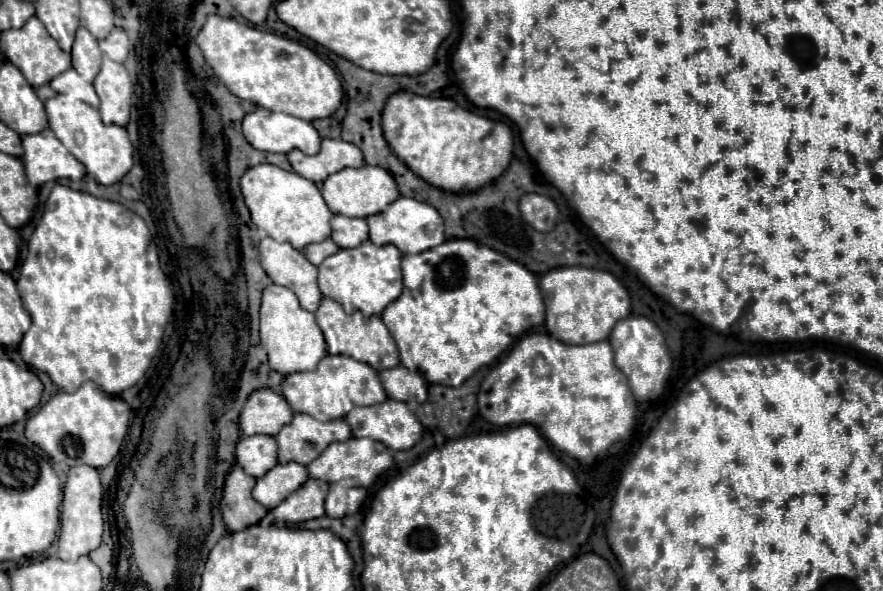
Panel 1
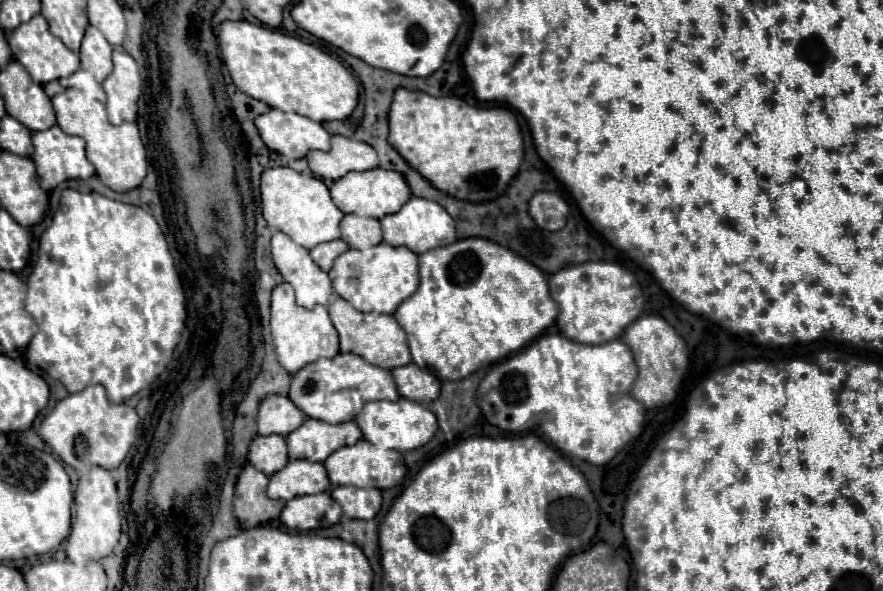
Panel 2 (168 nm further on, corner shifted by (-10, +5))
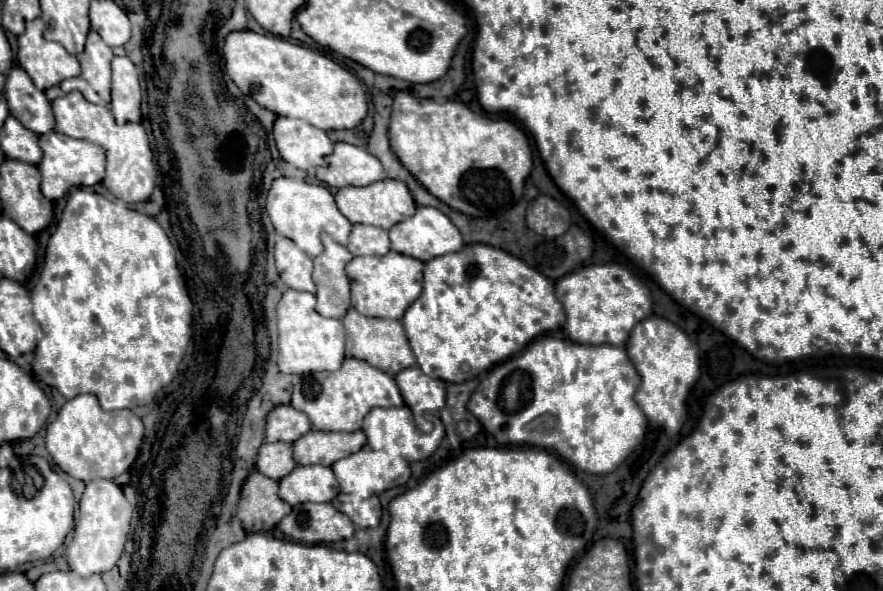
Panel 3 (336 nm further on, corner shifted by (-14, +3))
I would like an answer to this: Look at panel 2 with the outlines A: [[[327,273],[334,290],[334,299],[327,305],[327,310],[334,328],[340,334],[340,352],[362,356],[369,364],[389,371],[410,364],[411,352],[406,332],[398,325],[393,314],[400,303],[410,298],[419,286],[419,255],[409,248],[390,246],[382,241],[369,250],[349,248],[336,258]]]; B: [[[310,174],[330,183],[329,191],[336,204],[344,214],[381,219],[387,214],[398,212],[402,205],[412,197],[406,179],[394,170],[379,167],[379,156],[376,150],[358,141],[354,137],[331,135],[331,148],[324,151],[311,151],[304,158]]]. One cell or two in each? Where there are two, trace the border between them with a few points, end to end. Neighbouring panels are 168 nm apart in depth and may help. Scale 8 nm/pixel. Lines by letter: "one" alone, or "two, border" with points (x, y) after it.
A: two, border (334, 296), (345, 299), (360, 311), (376, 311), (392, 315)
B: two, border (378, 167), (349, 171), (338, 179), (329, 182)

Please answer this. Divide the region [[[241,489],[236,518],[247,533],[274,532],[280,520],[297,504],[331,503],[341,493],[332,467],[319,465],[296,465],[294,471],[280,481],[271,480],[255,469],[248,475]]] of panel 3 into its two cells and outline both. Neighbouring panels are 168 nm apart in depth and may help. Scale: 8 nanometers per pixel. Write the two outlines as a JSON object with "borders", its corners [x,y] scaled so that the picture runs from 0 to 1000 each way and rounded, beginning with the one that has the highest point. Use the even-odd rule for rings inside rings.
{"borders":[[[[335,787],[332,799],[316,814],[316,838],[331,858],[345,851],[375,851],[383,839],[383,834],[386,831],[376,790]]],[[[290,794],[281,804],[273,827],[267,876],[280,902],[310,900],[332,860],[317,841],[316,814],[302,809]]]]}

